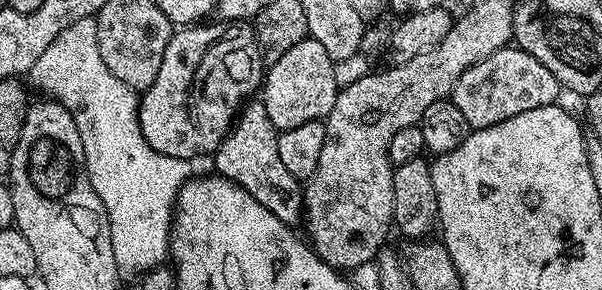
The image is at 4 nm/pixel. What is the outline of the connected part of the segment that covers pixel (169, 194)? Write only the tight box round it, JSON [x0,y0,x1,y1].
[34,17,193,271]

